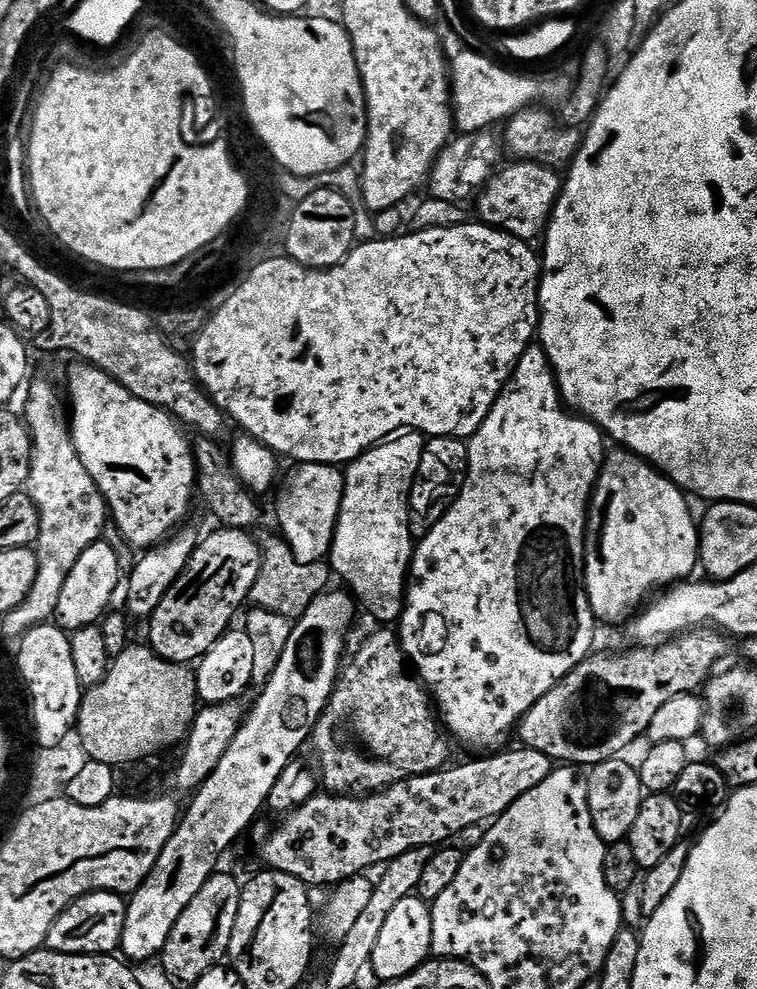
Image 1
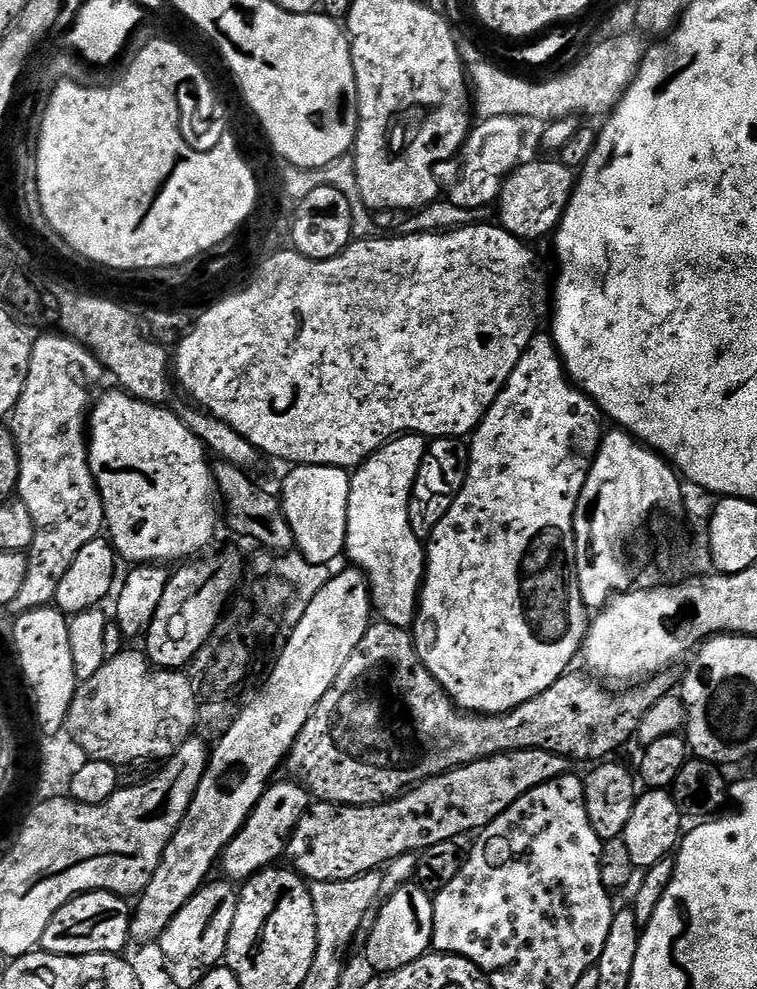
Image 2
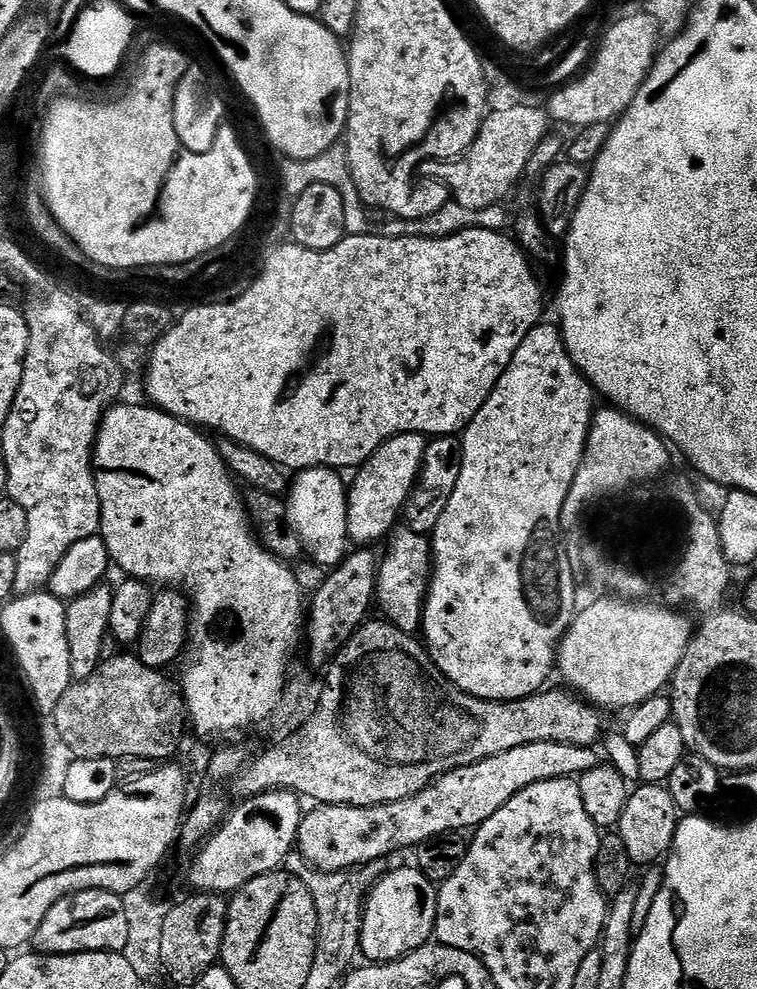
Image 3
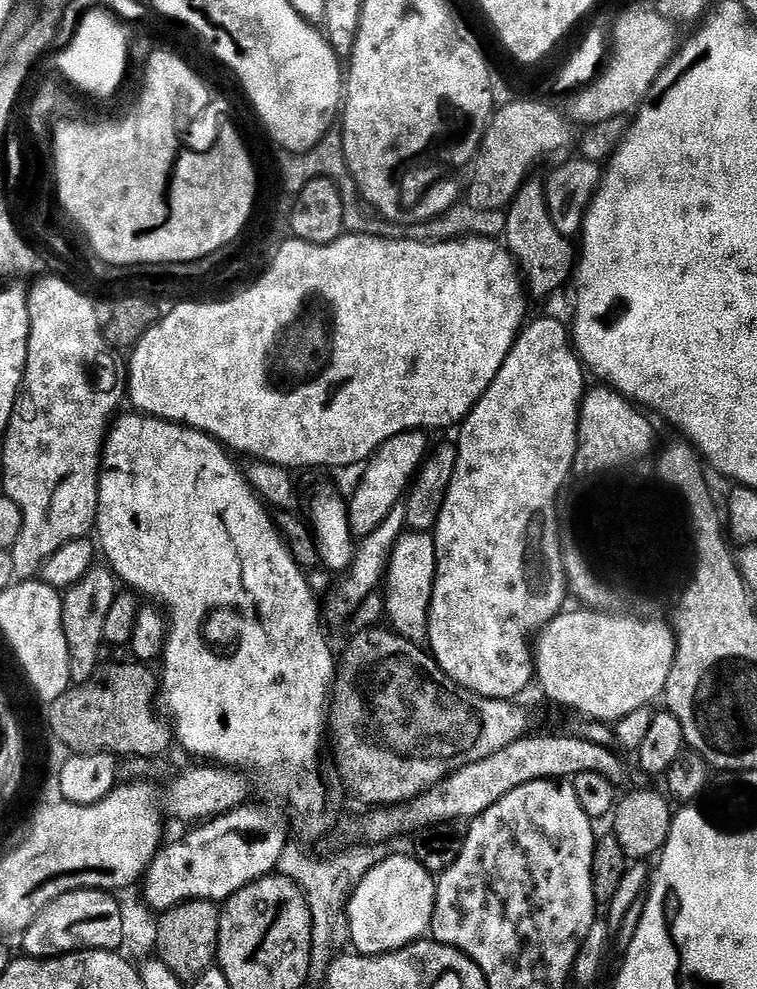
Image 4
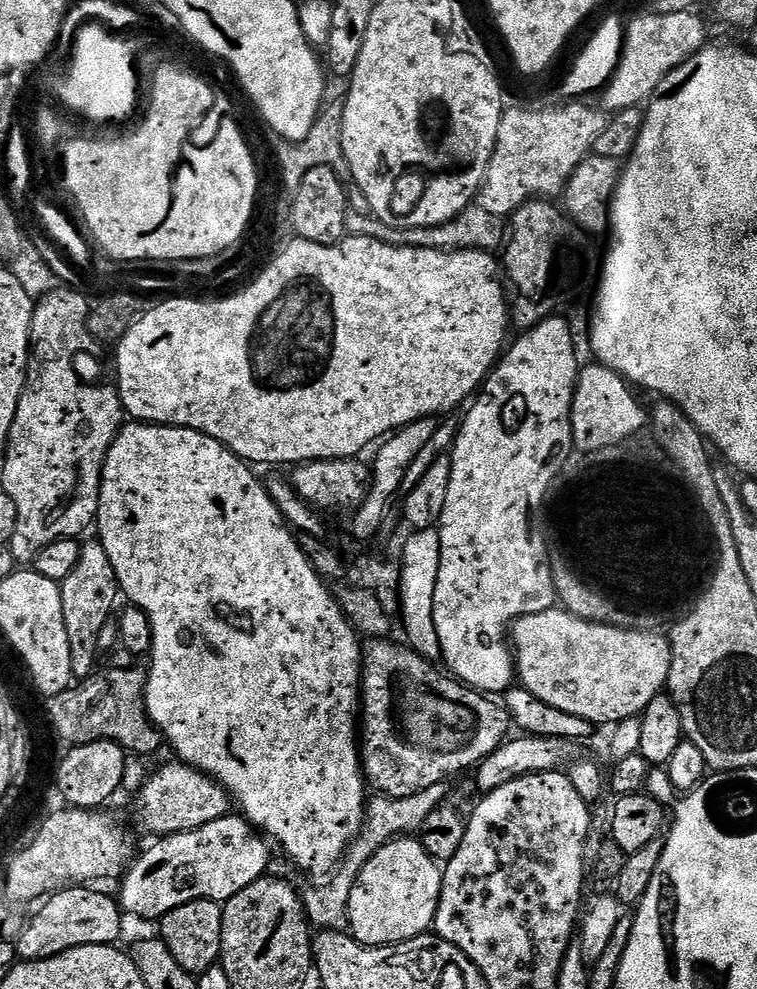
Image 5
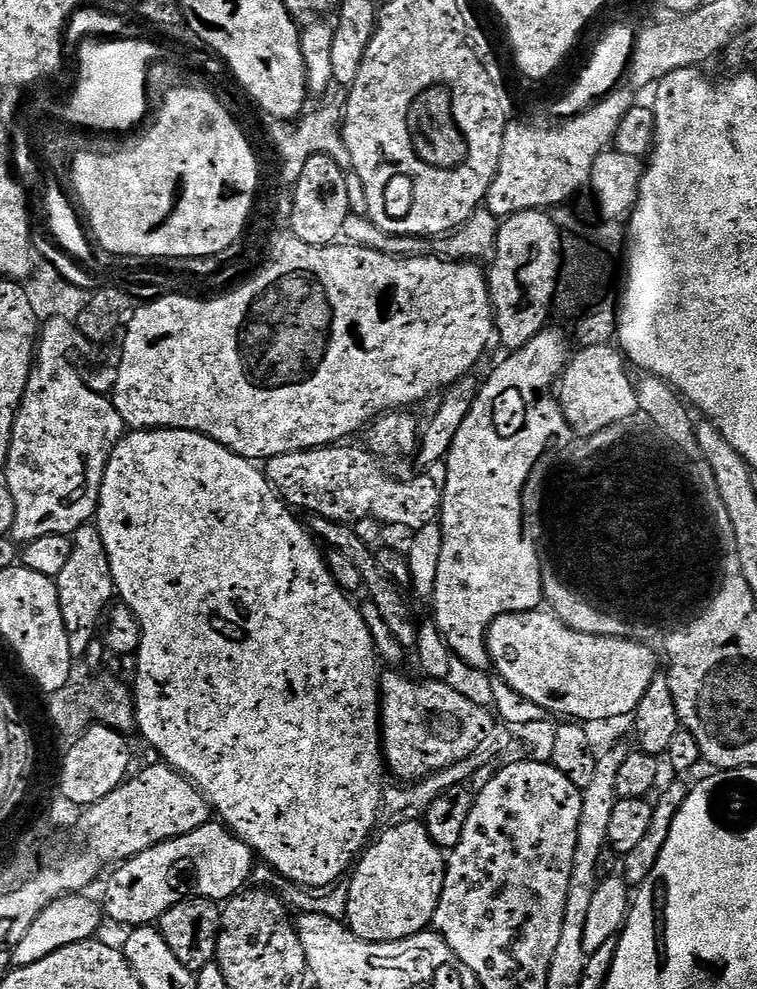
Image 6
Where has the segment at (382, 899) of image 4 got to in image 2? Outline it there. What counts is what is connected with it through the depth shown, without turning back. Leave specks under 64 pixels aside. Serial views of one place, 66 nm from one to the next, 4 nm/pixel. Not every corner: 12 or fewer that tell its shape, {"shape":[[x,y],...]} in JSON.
{"shape":[[411,882],[366,936],[373,973],[428,955],[433,893]]}

